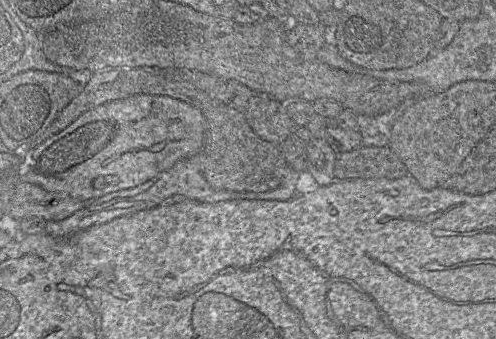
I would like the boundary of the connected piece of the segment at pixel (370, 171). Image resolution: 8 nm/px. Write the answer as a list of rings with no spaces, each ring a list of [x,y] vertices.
[[[387,145],[384,147],[360,146],[352,151],[338,153],[334,166],[335,180],[390,179],[408,174],[404,163]]]

